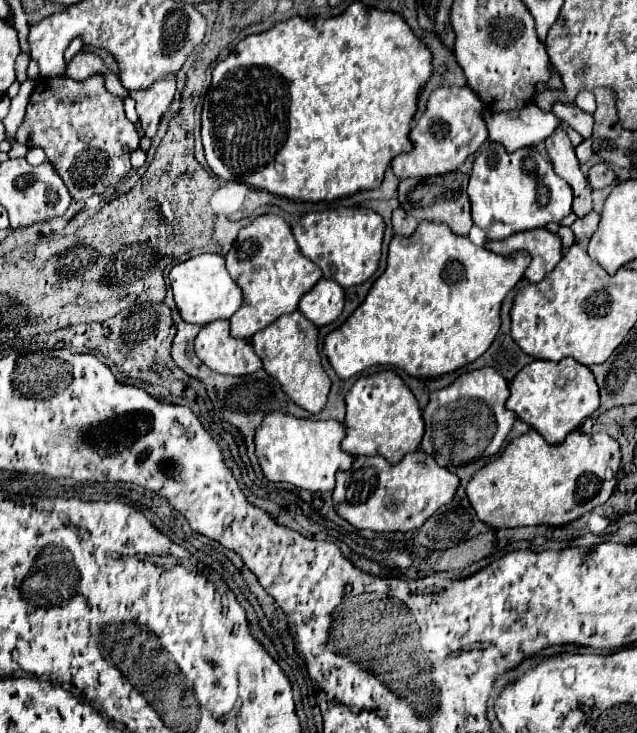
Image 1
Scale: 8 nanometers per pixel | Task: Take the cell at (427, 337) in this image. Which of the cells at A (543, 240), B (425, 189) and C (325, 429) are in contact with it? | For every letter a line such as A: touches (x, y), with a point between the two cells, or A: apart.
A: touches (512, 253)
B: touches (445, 227)
C: apart

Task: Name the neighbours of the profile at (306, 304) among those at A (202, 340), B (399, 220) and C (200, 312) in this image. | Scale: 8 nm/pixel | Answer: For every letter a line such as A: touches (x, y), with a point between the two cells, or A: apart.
A: apart
B: apart
C: apart

